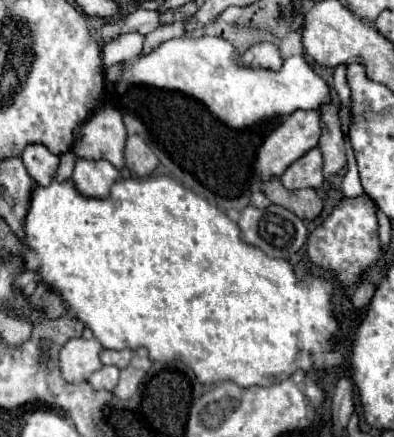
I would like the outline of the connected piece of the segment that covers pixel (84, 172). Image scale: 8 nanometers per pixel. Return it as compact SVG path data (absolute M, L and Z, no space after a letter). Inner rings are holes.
M84 157L76 159L76 167L72 173L72 181L80 191L88 191L88 195L108 195L108 187L120 177L120 171L108 163L106 159L88 161Z

